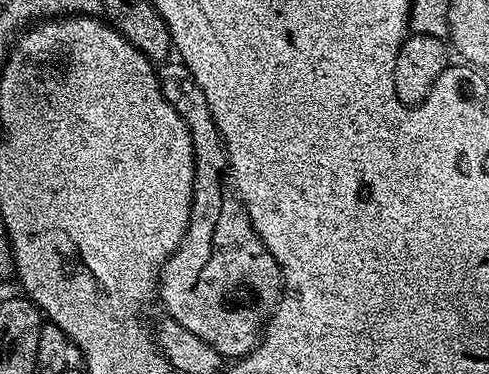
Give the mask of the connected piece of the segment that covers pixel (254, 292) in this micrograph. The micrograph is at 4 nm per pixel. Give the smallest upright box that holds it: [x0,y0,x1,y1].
[156,58,282,358]

